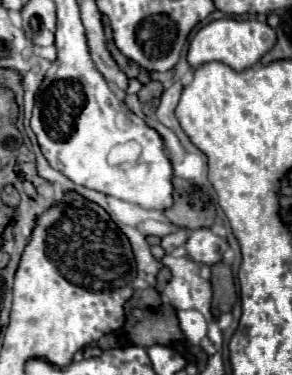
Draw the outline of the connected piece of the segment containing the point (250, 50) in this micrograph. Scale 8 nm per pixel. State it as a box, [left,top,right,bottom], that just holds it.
[188,18,276,72]

